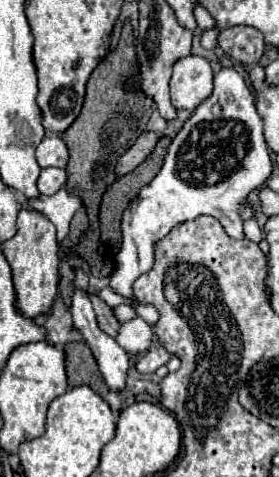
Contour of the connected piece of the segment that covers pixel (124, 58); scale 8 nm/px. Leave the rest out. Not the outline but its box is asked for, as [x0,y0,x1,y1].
[62,23,152,277]

